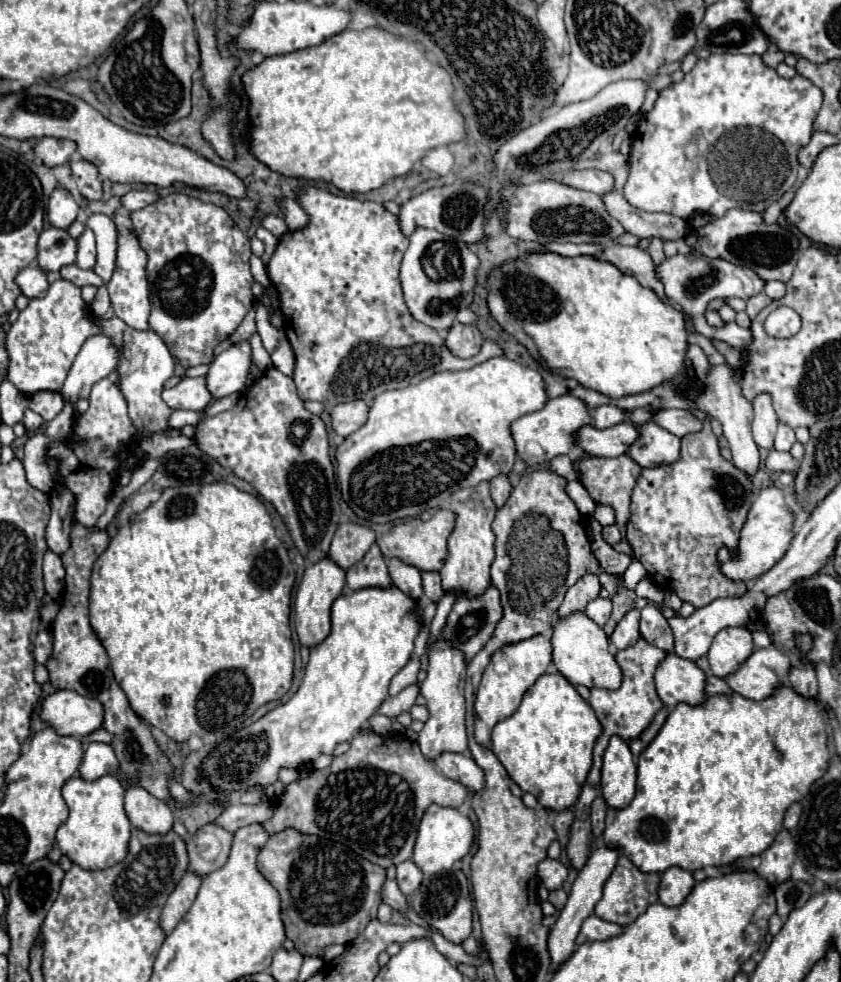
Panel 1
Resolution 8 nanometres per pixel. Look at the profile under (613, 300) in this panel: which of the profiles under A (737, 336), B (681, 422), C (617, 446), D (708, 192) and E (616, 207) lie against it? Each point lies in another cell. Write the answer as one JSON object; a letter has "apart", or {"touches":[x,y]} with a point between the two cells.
{"A":{"touches":[684,313]},"B":"apart","C":"apart","D":"apart","E":"apart"}

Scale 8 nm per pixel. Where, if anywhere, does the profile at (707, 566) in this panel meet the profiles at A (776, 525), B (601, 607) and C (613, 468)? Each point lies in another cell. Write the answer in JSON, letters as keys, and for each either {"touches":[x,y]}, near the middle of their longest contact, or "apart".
{"A":{"touches":[738,548]},"B":"apart","C":{"touches":[630,500]}}

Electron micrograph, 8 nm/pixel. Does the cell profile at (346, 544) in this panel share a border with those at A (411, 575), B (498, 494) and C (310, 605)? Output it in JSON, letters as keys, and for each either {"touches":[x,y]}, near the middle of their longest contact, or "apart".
{"A":"apart","B":"apart","C":{"touches":[335,562]}}

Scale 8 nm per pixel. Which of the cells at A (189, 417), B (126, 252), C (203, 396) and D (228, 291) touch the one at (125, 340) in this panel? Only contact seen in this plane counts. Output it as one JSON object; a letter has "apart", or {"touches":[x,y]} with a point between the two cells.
{"A":{"touches":[169,418]},"B":{"touches":[127,324]},"C":{"touches":[165,401]},"D":{"touches":[165,343]}}

